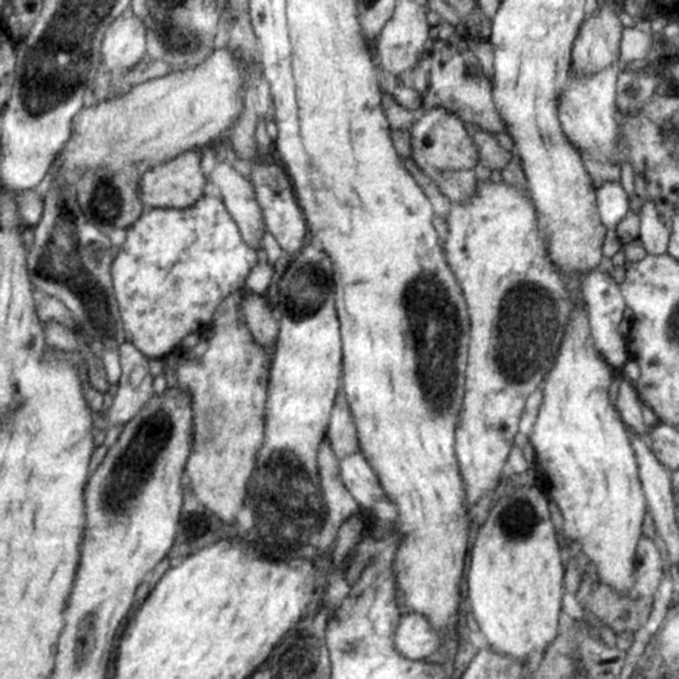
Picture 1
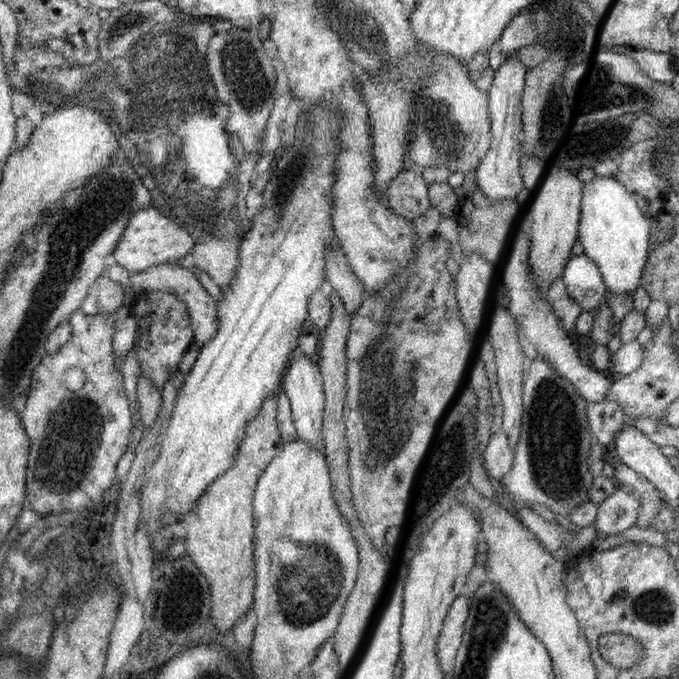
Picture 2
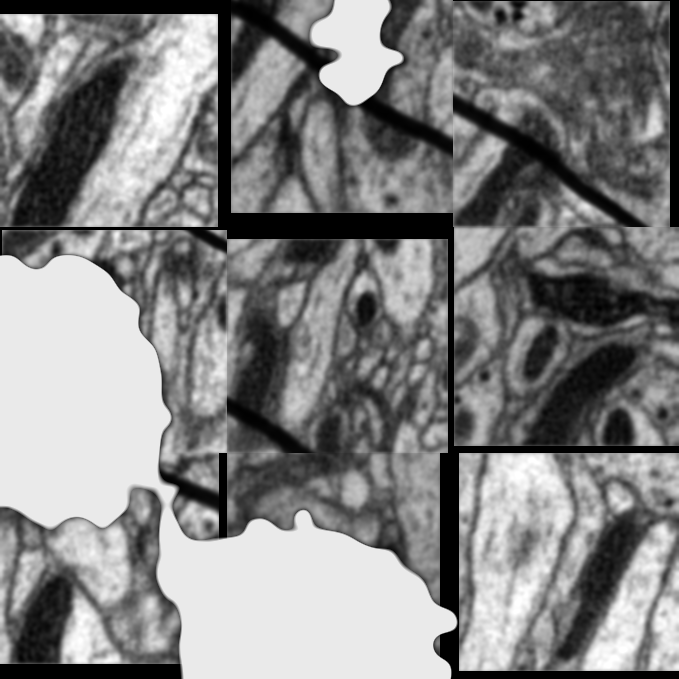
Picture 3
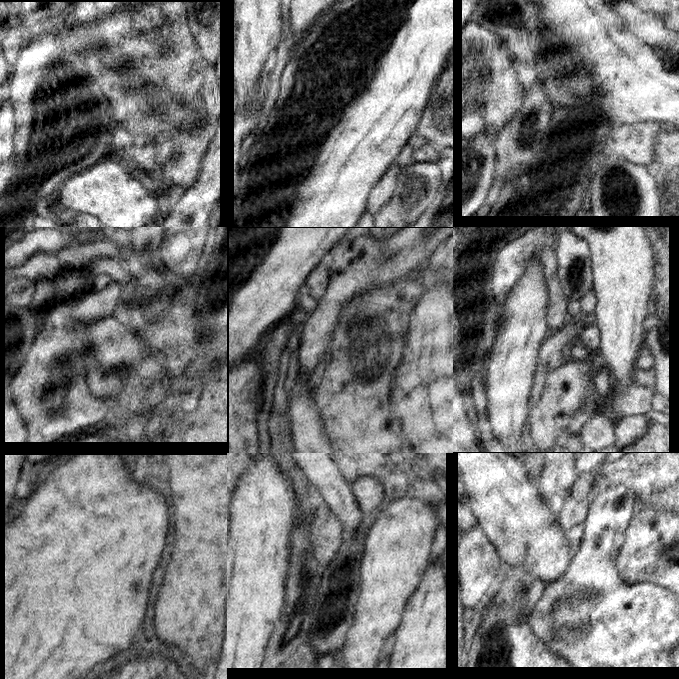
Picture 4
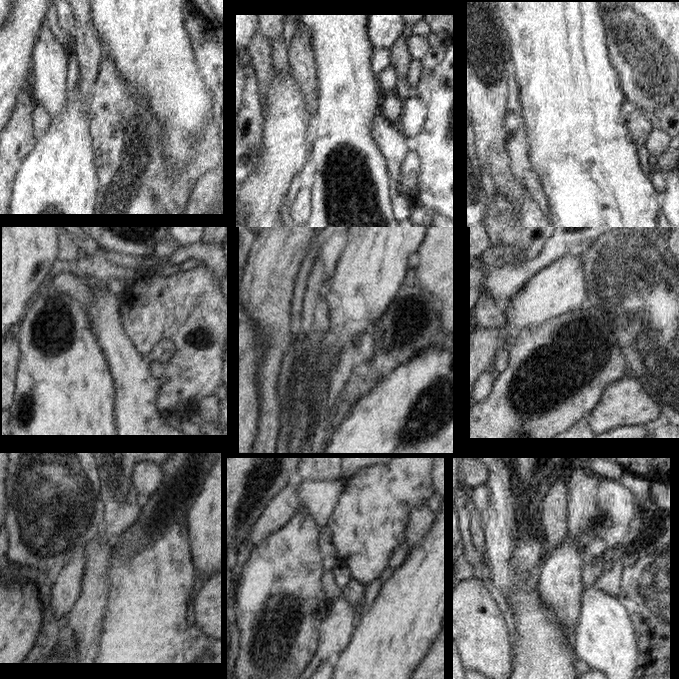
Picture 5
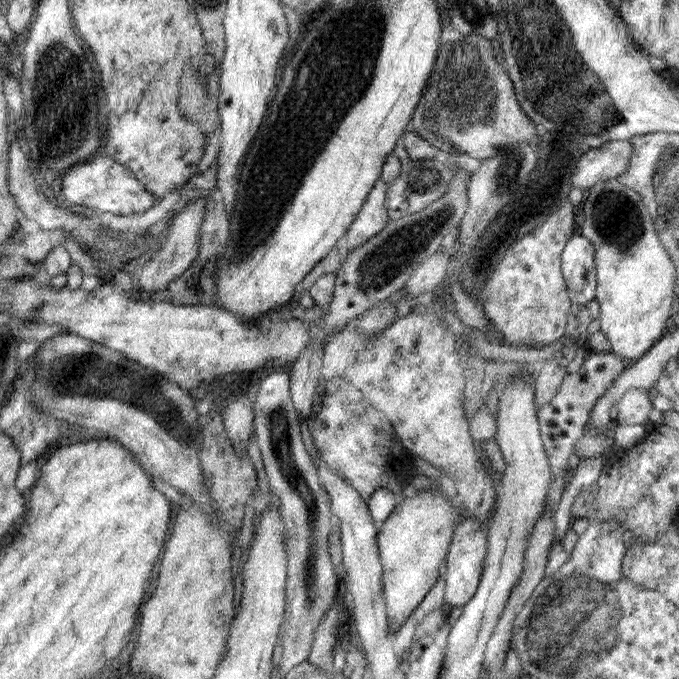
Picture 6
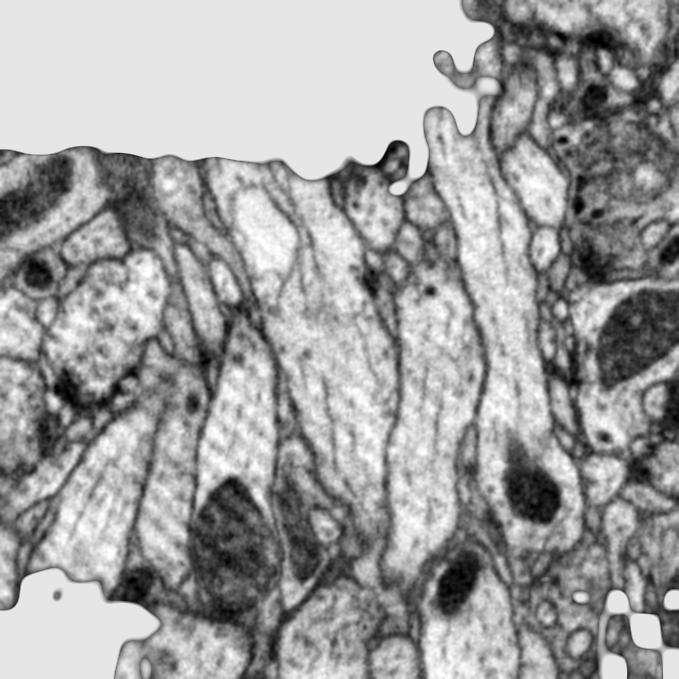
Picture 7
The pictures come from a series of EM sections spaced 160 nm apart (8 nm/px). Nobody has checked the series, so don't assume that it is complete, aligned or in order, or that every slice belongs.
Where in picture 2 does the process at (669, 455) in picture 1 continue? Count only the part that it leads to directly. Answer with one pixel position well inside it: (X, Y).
(620, 512)

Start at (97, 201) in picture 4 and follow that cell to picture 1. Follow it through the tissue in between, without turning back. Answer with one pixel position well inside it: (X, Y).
(177, 184)

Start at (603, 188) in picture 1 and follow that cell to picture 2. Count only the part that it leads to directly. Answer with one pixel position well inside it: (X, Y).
(584, 284)

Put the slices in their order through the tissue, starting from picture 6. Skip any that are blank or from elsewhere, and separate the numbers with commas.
6, 4, 3, 2, 5, 7, 1

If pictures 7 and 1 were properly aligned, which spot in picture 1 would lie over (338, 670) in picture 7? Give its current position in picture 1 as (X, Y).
(382, 632)

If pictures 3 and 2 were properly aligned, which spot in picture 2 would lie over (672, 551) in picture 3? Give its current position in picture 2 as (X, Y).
(411, 585)

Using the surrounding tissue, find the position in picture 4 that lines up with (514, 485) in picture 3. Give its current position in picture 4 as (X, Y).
(258, 480)

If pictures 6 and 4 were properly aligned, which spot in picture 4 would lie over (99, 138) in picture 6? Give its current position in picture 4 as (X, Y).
(92, 140)

